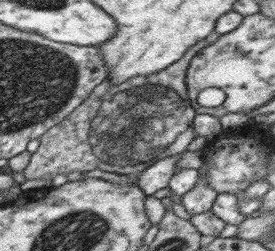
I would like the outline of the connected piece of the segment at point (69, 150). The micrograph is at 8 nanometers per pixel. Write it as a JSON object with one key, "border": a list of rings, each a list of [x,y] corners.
{"border":[[[213,30],[206,39],[192,44],[182,59],[176,60],[170,67],[163,68],[160,72],[135,76],[120,81],[120,84],[117,85],[110,84],[108,78],[105,78],[70,115],[39,136],[39,145],[31,153],[29,161],[22,171],[24,180],[38,180],[45,176],[52,178],[56,174],[88,172],[96,170],[96,168],[125,175],[130,172],[139,173],[145,168],[150,168],[152,164],[156,164],[157,160],[188,152],[188,148],[192,148],[192,140],[196,140],[197,136],[194,127],[197,114],[188,100],[186,70],[198,51],[204,49],[204,46],[212,44],[218,37],[219,34]]]}

